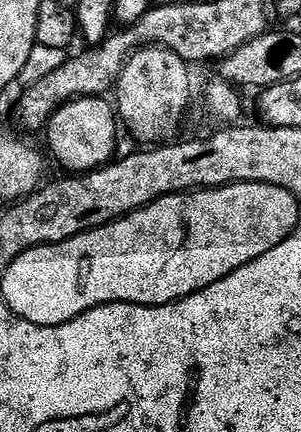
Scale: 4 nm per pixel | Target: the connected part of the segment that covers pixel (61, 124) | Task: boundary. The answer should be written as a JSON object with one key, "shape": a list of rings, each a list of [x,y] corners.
{"shape":[[[103,96],[74,98],[73,101],[66,102],[47,122],[47,146],[51,149],[52,156],[67,169],[64,171],[75,176],[86,174],[88,170],[98,170],[107,165],[116,157],[115,141],[119,138],[120,127],[117,125],[116,107],[107,101]]]}

